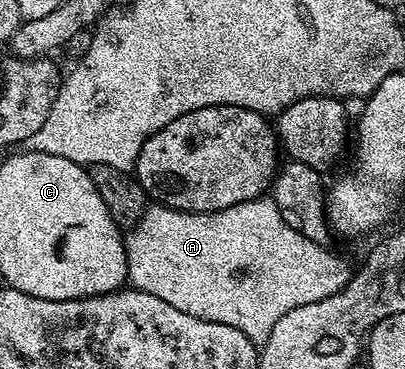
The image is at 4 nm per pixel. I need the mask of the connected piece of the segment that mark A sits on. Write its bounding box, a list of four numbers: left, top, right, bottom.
[124,194,353,346]

